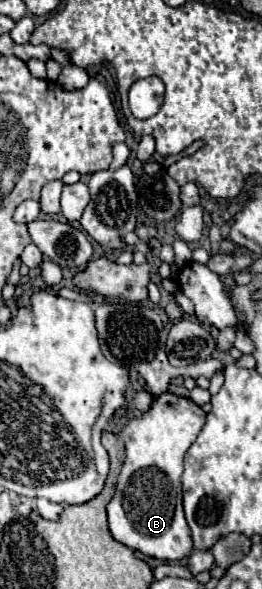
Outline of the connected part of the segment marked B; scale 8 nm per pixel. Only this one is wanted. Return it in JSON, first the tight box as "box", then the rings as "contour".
{"box":[108,393,206,561],"contour":[[[164,393],[154,399],[150,411],[132,419],[120,437],[126,445],[126,461],[118,477],[118,487],[108,503],[108,525],[116,541],[160,561],[182,561],[194,545],[182,509],[182,469],[184,455],[196,441],[206,413],[190,399]]]}

